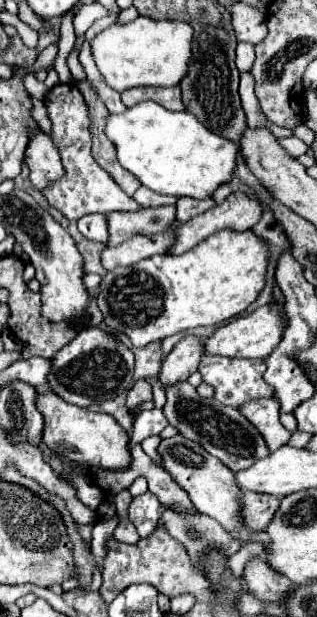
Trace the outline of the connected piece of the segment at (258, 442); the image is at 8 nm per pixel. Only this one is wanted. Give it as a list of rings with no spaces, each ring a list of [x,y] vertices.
[[[181,382],[177,386],[167,386],[167,404],[163,406],[163,414],[167,416],[169,424],[179,430],[181,436],[199,442],[209,454],[219,458],[231,472],[245,470],[253,466],[255,460],[265,458],[269,448],[259,434],[259,430],[235,408],[223,406],[215,398],[199,398],[197,390],[189,382]]]

